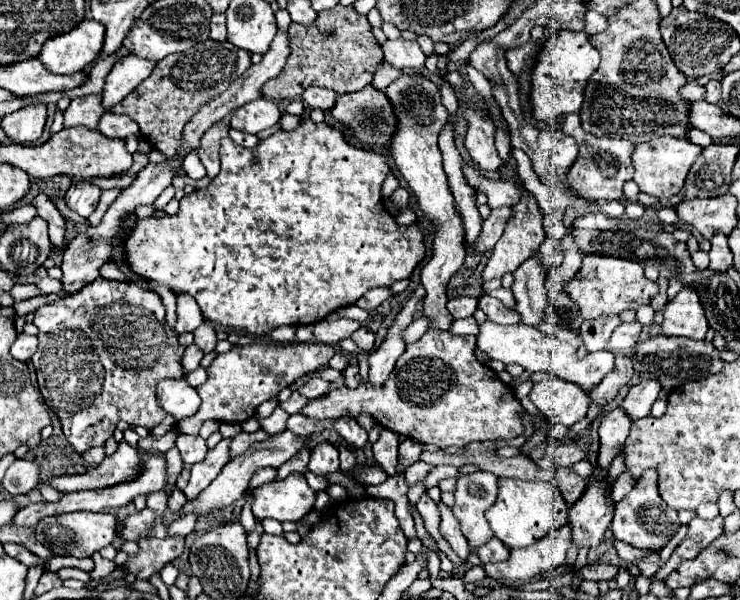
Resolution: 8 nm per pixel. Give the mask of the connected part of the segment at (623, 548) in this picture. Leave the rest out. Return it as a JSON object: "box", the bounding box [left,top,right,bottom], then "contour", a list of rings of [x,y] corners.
{"box":[610,537,659,565],"contour":[[[610,537],[612,539],[612,545],[614,545],[617,554],[620,555],[620,559],[622,559],[622,563],[624,565],[630,565],[630,563],[636,563],[636,561],[645,559],[648,555],[652,553],[659,553],[659,551],[648,551],[638,548],[633,548],[631,545],[626,545],[622,541],[616,541],[614,537]]]}

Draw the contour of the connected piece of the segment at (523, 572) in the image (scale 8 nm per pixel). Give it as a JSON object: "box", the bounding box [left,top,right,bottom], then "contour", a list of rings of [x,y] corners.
{"box":[478,525,570,581],"contour":[[[570,525],[544,535],[532,547],[510,549],[510,557],[502,563],[478,563],[478,567],[482,567],[486,575],[496,581],[532,579],[538,573],[562,567],[568,547],[570,547]]]}

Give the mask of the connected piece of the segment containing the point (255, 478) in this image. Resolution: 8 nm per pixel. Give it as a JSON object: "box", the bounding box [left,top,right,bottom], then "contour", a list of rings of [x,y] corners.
{"box":[248,467,276,489],"contour":[[[262,467],[262,471],[254,471],[248,487],[250,487],[250,489],[256,489],[256,487],[260,487],[260,485],[264,485],[264,483],[270,483],[274,477],[276,477],[276,469],[272,469],[272,467]]]}

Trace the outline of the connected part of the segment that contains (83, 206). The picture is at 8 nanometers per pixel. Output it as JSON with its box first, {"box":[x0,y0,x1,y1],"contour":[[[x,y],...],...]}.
{"box":[66,183,102,219],"contour":[[[90,183],[72,185],[66,193],[66,205],[72,211],[76,211],[80,217],[88,219],[94,213],[96,205],[98,205],[100,193],[102,193],[102,189],[98,189],[96,185],[90,185]]]}

